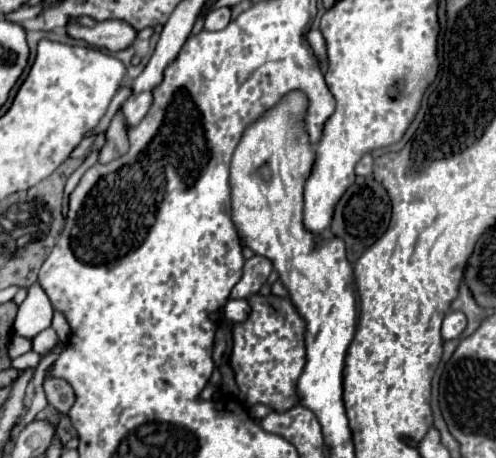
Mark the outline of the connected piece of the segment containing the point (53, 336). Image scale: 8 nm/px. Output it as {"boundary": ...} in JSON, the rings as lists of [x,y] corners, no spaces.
{"boundary":[[[47,327],[45,331],[41,331],[41,333],[33,339],[33,351],[41,353],[41,355],[49,353],[55,345],[57,345],[57,333],[53,331],[53,327]]]}

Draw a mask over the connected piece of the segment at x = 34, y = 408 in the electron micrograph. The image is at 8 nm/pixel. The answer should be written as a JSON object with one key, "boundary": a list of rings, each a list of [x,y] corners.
{"boundary":[[[34,371],[33,378],[27,386],[24,398],[25,411],[21,415],[25,417],[20,417],[23,420],[26,419],[26,421],[23,421],[24,425],[25,422],[31,422],[35,419],[35,416],[48,405],[43,391],[44,378],[45,371]]]}

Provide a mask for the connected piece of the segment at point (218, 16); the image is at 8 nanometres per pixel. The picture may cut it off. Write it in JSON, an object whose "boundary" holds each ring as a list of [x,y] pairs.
{"boundary":[[[221,7],[221,9],[213,9],[211,13],[207,13],[203,29],[205,31],[221,31],[223,27],[227,27],[231,19],[231,7]]]}

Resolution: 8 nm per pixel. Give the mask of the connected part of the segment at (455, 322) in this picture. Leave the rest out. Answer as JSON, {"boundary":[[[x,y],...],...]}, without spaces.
{"boundary":[[[451,311],[451,313],[447,313],[445,319],[443,319],[441,337],[443,337],[445,341],[449,341],[449,339],[457,339],[457,337],[463,333],[465,323],[467,323],[467,321],[465,321],[465,315],[463,315],[461,311]]]}

